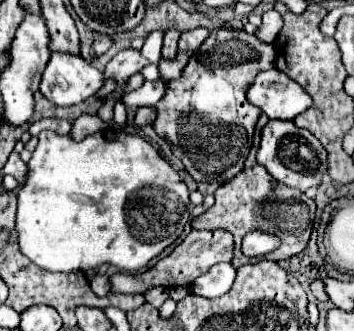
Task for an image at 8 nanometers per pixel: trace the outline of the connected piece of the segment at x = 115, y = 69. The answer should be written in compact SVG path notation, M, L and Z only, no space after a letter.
M123 49L109 61L105 69L105 77L117 75L117 87L121 87L131 75L141 73L145 65L149 65L149 61L141 55L139 49Z

